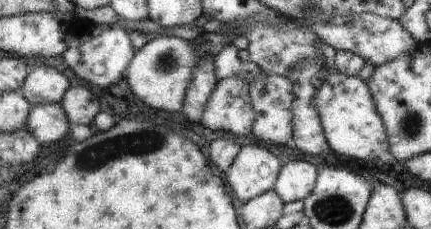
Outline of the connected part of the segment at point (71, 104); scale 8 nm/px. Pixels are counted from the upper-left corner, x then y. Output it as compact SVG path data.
M78 83L68 85L59 105L64 111L67 122L80 123L80 125L90 125L94 116L100 112L98 101L92 97L92 93Z

